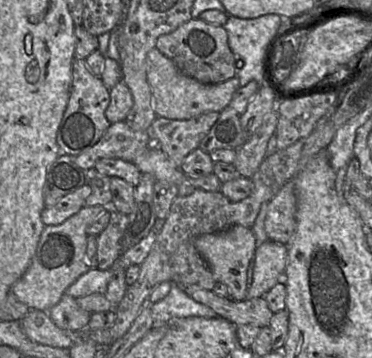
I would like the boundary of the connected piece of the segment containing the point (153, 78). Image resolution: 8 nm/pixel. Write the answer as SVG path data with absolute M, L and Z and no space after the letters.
M155 47L151 49L146 56L146 70L147 70L147 82L150 86L152 95L153 110L159 117L164 117L173 120L187 120L197 117L203 113L214 111L221 112L228 107L233 94L240 87L239 78L234 76L233 78L218 84L204 84L193 78L190 78L180 72L174 62L163 55Z

